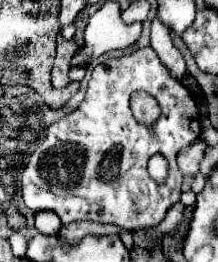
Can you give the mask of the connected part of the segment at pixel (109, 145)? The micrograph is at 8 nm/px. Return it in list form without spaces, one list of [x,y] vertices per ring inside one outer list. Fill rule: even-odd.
[[[152,47],[136,49],[130,55],[102,61],[94,67],[84,101],[66,117],[52,123],[46,131],[44,141],[30,155],[30,161],[22,173],[22,197],[28,209],[32,211],[54,211],[64,225],[74,221],[98,221],[112,223],[130,231],[156,227],[166,211],[180,201],[182,193],[182,175],[178,175],[176,157],[184,147],[190,147],[202,135],[198,101],[176,77],[170,75],[170,69],[160,61]],[[134,91],[146,91],[158,99],[162,115],[152,127],[140,125],[130,111],[130,95]],[[152,155],[164,155],[170,163],[170,173],[166,183],[154,183],[146,173],[146,163]]]

